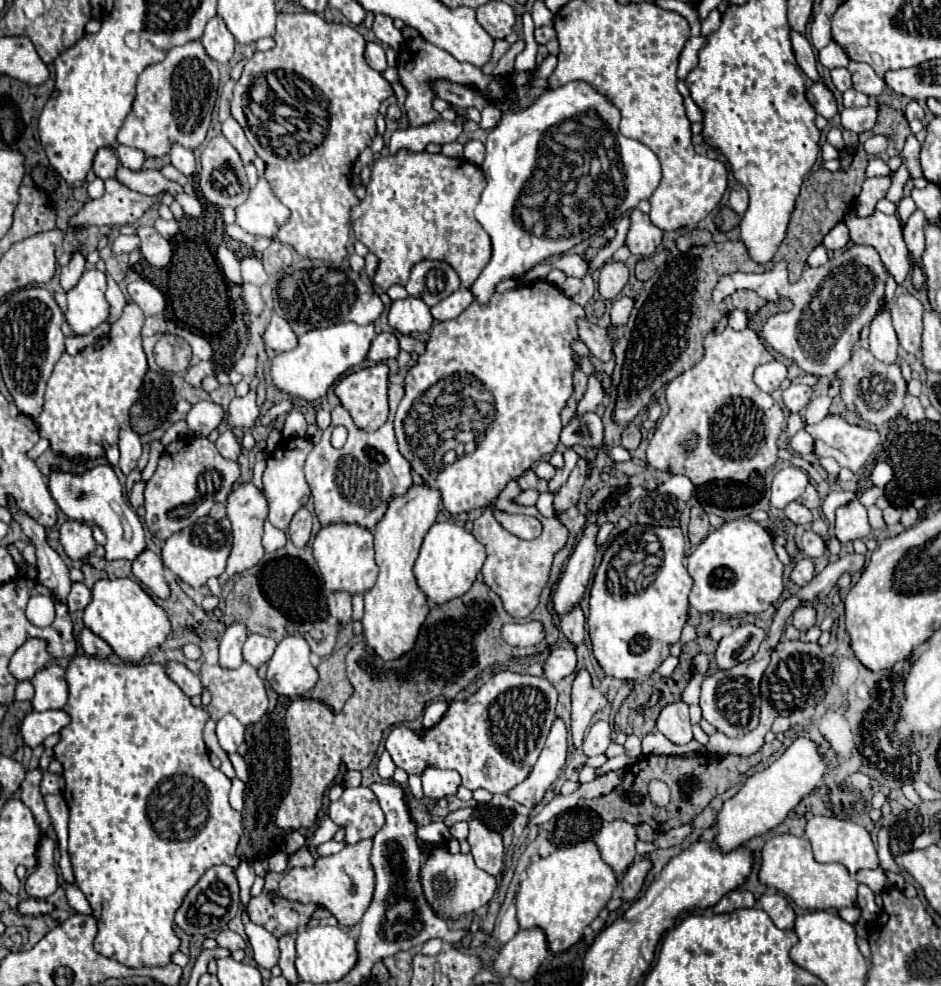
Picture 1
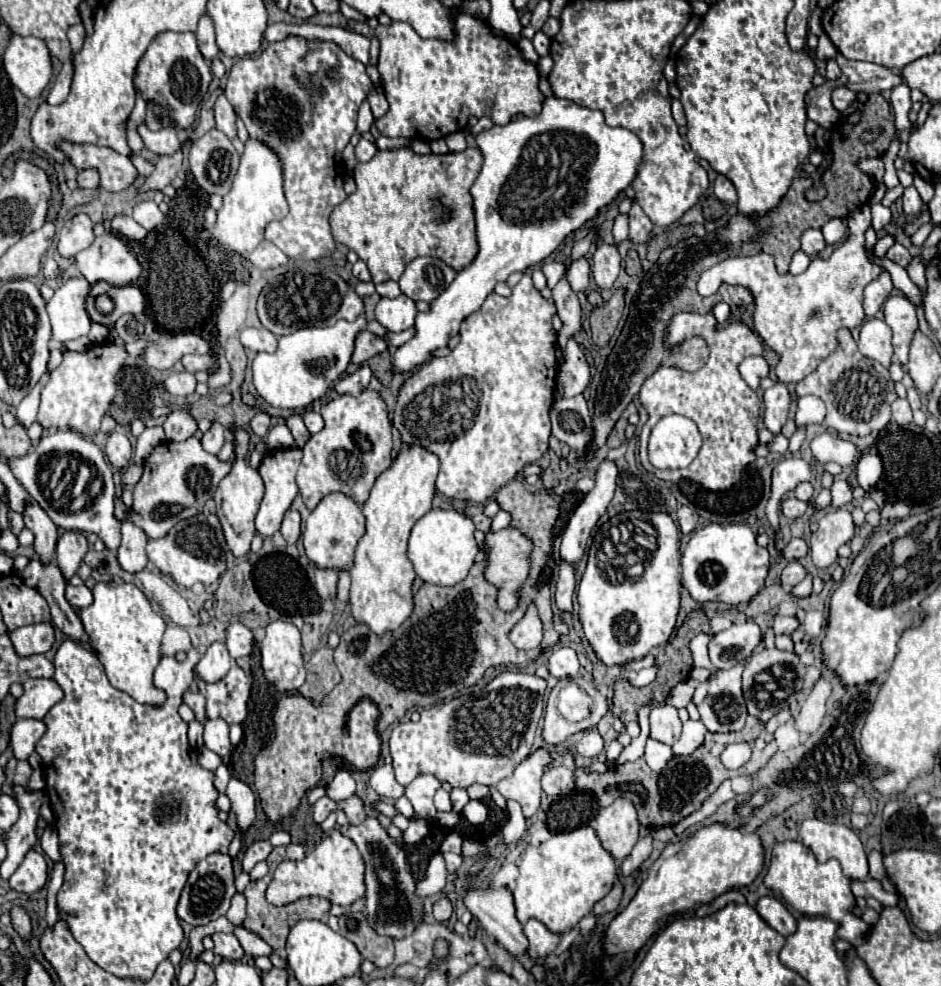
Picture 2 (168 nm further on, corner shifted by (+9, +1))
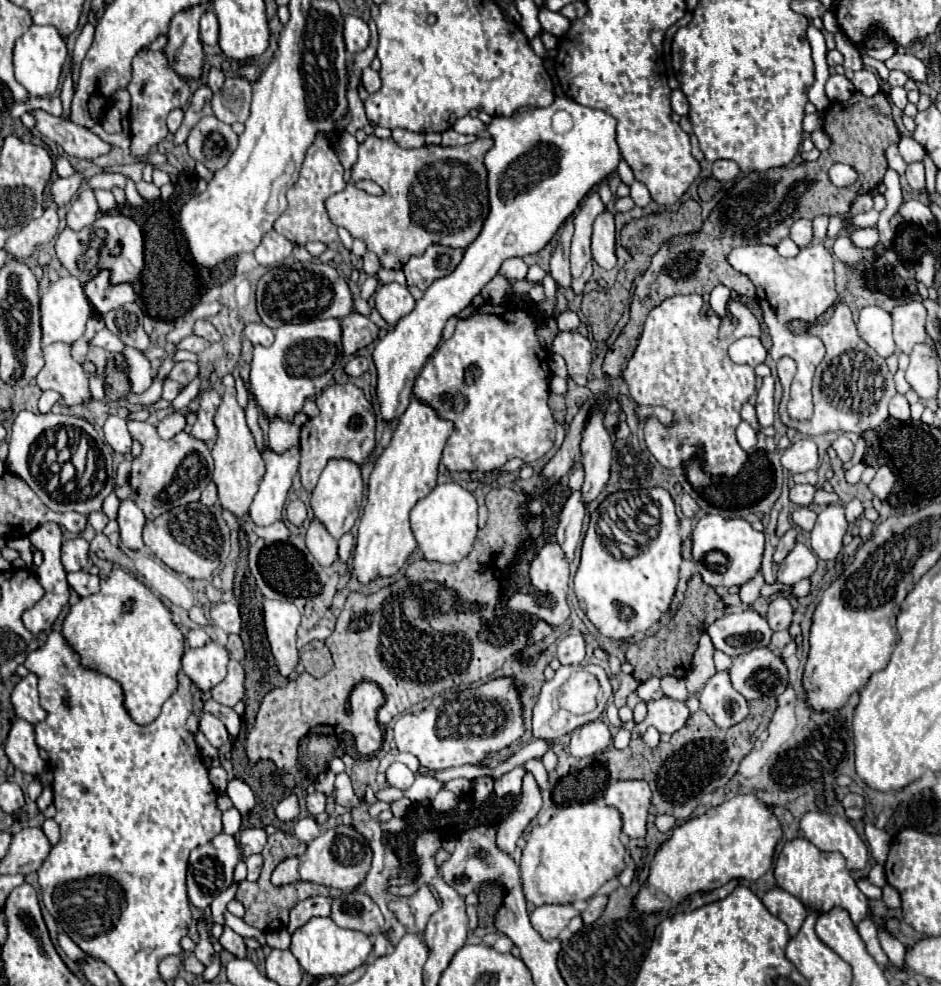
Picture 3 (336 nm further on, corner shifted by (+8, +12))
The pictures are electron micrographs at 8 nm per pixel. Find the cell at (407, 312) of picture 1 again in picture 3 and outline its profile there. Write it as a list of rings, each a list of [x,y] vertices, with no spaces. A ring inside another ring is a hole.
[[[383,284],[375,292],[375,308],[387,324],[397,324],[403,316],[407,316],[415,306],[413,296],[407,286],[401,284]]]

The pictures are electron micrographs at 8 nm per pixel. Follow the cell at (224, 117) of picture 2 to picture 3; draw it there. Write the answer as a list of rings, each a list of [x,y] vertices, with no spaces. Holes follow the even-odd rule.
[[[211,66],[211,68],[207,70],[207,86],[209,86],[213,92],[219,92],[219,90],[221,90],[223,80],[225,80],[225,76],[223,76],[221,68],[213,68],[213,66]]]

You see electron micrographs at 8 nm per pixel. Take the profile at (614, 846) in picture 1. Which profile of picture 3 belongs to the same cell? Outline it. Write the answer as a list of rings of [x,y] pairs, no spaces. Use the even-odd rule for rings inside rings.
[[[617,780],[605,790],[605,802],[609,806],[615,806],[623,816],[623,832],[629,838],[643,838],[645,836],[645,824],[647,814],[651,806],[651,788],[645,780]]]

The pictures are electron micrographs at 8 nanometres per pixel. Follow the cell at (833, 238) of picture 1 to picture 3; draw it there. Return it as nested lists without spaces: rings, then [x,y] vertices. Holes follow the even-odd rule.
[[[801,218],[801,220],[797,220],[797,222],[793,222],[793,226],[791,226],[791,240],[799,246],[799,248],[803,248],[803,246],[807,246],[807,244],[811,244],[811,240],[813,240],[813,232],[811,232],[811,220],[805,220],[805,218]]]

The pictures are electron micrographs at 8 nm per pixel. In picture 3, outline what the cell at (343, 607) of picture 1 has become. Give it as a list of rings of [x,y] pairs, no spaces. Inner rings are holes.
[[[315,518],[307,530],[307,548],[323,566],[331,566],[337,560],[337,540]]]

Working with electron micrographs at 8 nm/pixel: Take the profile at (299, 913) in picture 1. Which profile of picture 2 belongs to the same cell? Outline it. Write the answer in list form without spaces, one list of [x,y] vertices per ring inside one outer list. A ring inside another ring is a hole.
[[[294,843],[288,845],[288,847],[274,847],[274,853],[272,853],[270,859],[268,859],[268,863],[270,863],[270,873],[268,873],[266,877],[258,879],[258,881],[250,881],[248,887],[244,889],[244,895],[246,895],[246,899],[248,899],[248,907],[246,907],[248,915],[246,915],[246,919],[244,919],[244,927],[250,929],[250,931],[254,931],[254,933],[258,933],[258,935],[260,935],[260,937],[262,937],[262,939],[264,939],[274,951],[278,951],[278,953],[284,951],[286,935],[288,935],[288,931],[290,931],[292,925],[296,925],[300,919],[324,919],[326,913],[328,913],[328,909],[330,909],[330,901],[328,901],[328,899],[320,899],[320,897],[304,899],[304,901],[296,901],[296,903],[292,903],[292,905],[284,905],[284,907],[276,907],[276,905],[272,905],[272,903],[266,901],[264,891],[266,891],[266,885],[270,883],[270,879],[272,879],[274,865],[278,865],[278,863],[282,861],[282,857],[278,857],[278,859],[274,859],[274,857],[276,857],[276,853],[278,853],[278,855],[284,853],[284,849],[300,849],[298,855],[304,857],[304,855],[302,855],[302,847],[298,847],[298,845],[294,845]]]

